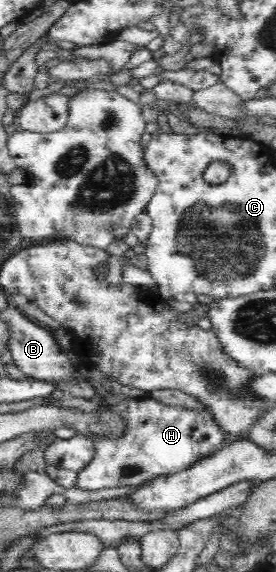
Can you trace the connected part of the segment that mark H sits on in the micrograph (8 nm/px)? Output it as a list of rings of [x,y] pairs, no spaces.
[[[147,396],[123,400],[110,410],[121,412],[129,419],[129,434],[117,443],[105,439],[93,440],[96,449],[92,461],[77,471],[74,487],[78,491],[96,493],[100,489],[150,482],[154,477],[192,466],[200,458],[214,453],[224,439],[220,427],[209,415],[163,407]]]

